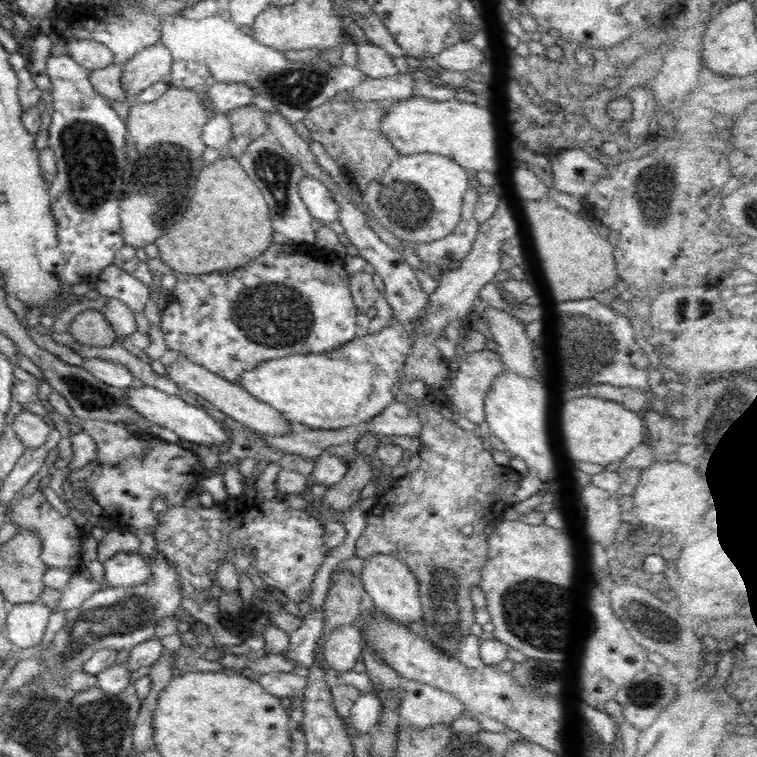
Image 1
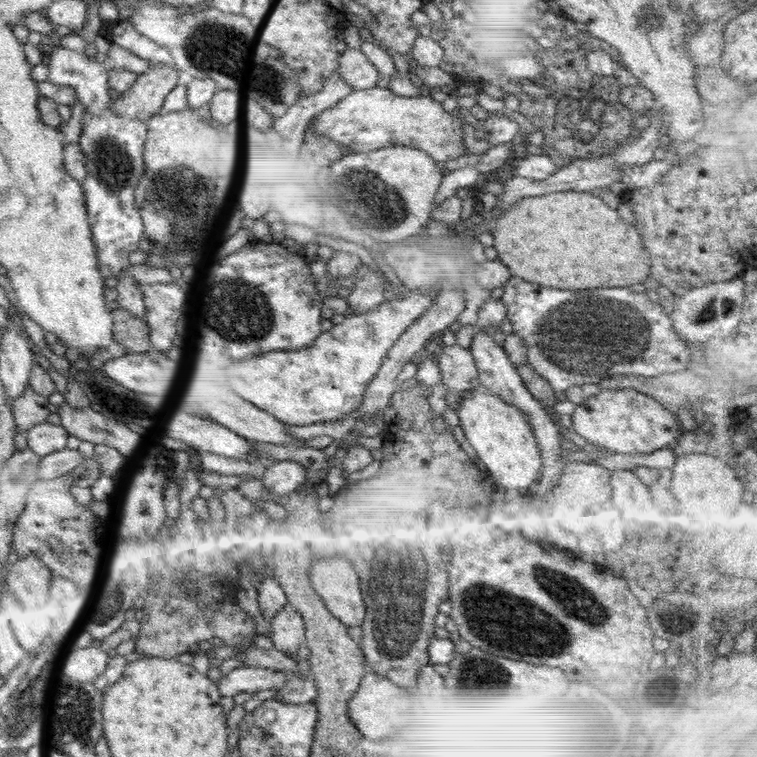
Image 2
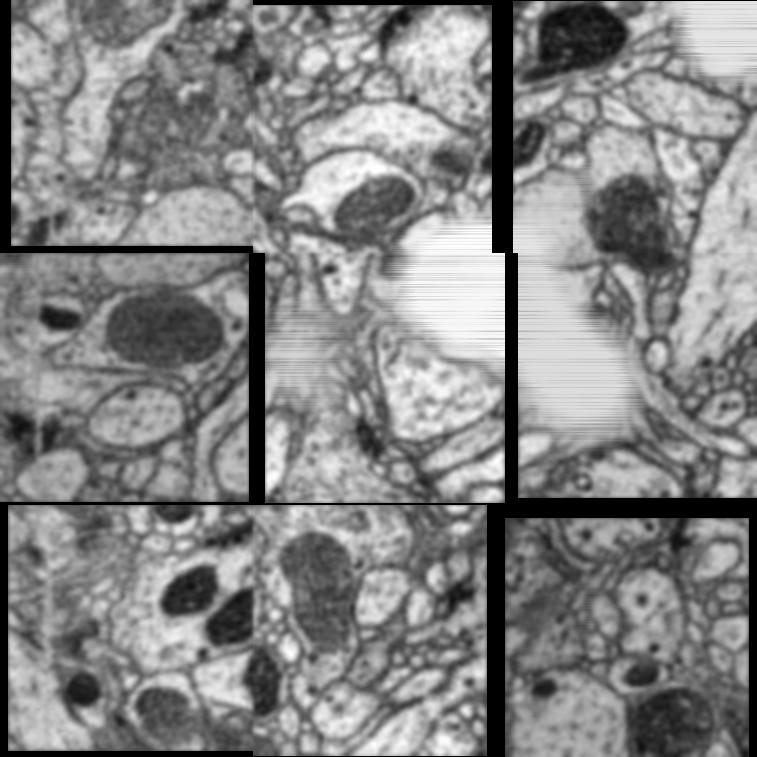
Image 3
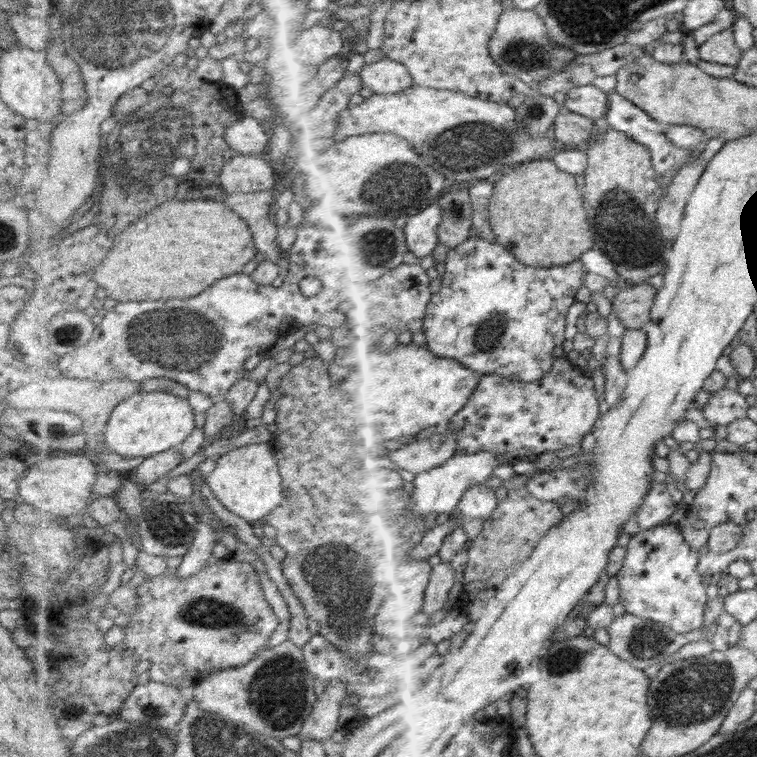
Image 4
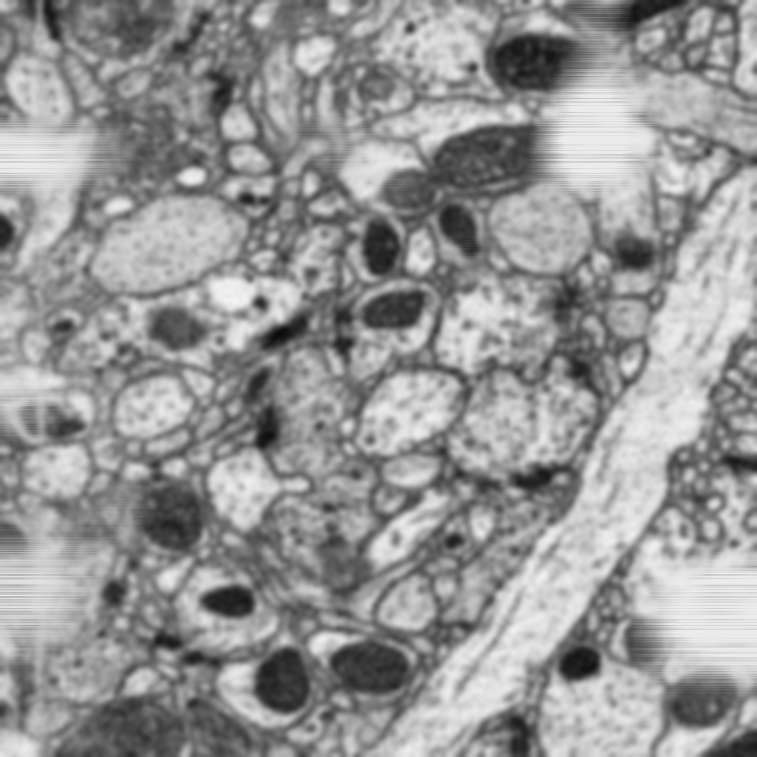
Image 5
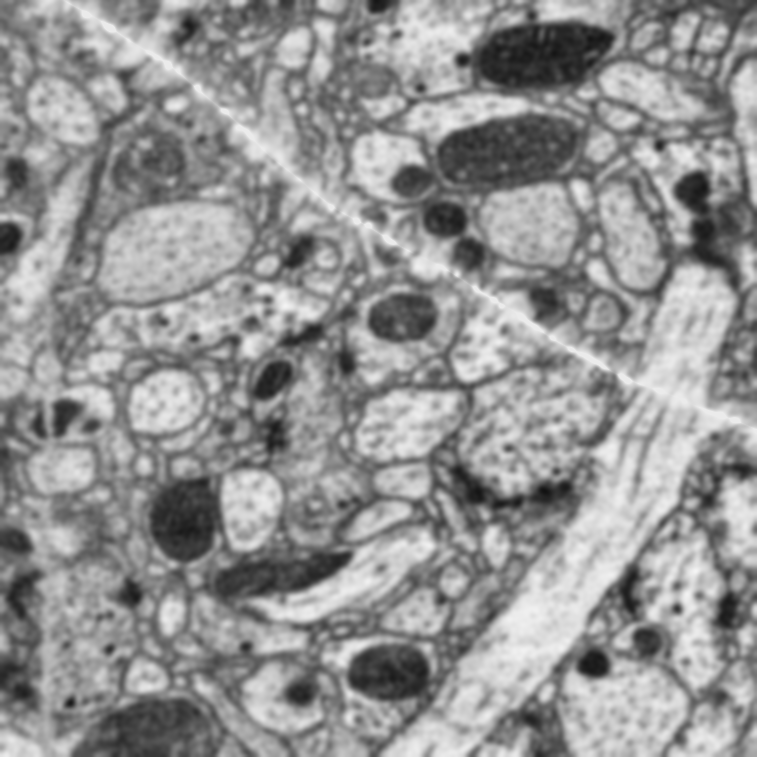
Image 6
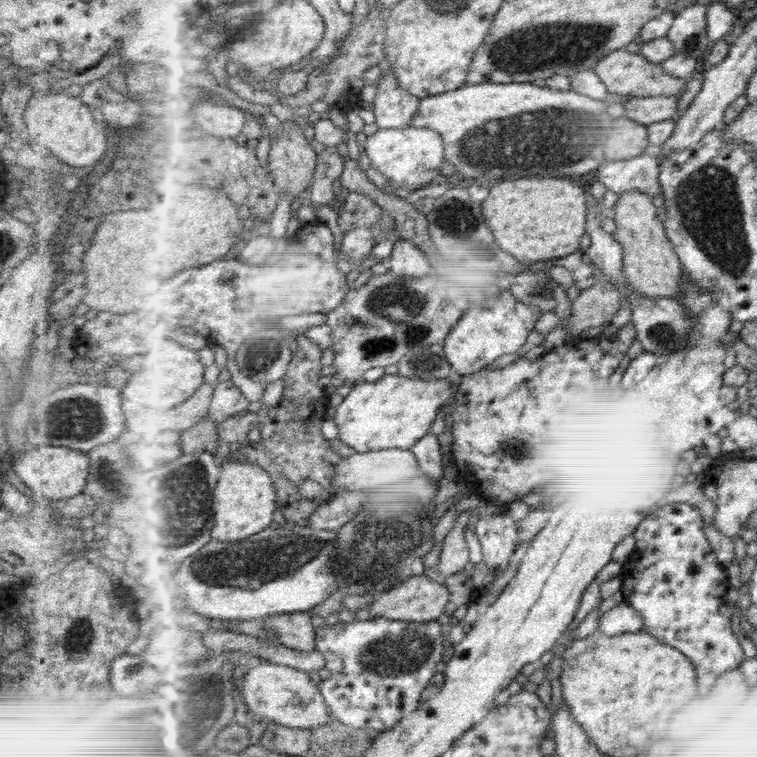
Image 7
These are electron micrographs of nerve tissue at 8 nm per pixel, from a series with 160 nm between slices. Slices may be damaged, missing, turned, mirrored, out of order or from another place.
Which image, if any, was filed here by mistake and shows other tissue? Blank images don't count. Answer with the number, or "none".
none

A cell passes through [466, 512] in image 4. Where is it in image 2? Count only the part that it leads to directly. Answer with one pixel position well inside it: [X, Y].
[280, 478]

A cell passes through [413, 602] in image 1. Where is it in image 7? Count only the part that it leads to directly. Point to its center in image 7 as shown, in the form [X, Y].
[420, 599]

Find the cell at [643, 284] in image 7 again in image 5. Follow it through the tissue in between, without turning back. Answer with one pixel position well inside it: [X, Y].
[627, 197]

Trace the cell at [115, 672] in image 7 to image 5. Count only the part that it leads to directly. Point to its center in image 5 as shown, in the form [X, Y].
[144, 680]

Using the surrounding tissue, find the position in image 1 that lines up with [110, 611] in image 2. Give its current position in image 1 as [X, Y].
[149, 617]

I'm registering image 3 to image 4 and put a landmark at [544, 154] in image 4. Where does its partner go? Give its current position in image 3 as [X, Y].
[554, 165]

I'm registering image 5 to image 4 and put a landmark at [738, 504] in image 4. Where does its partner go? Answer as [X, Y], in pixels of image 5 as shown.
[740, 514]

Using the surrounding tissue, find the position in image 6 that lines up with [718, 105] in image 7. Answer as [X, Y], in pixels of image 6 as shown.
[710, 112]

